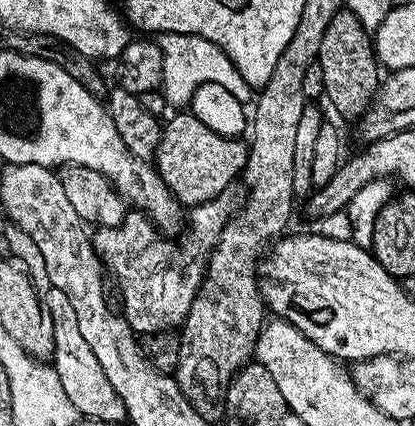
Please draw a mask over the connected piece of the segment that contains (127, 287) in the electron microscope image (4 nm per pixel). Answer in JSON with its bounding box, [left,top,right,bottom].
[92,187,244,333]

